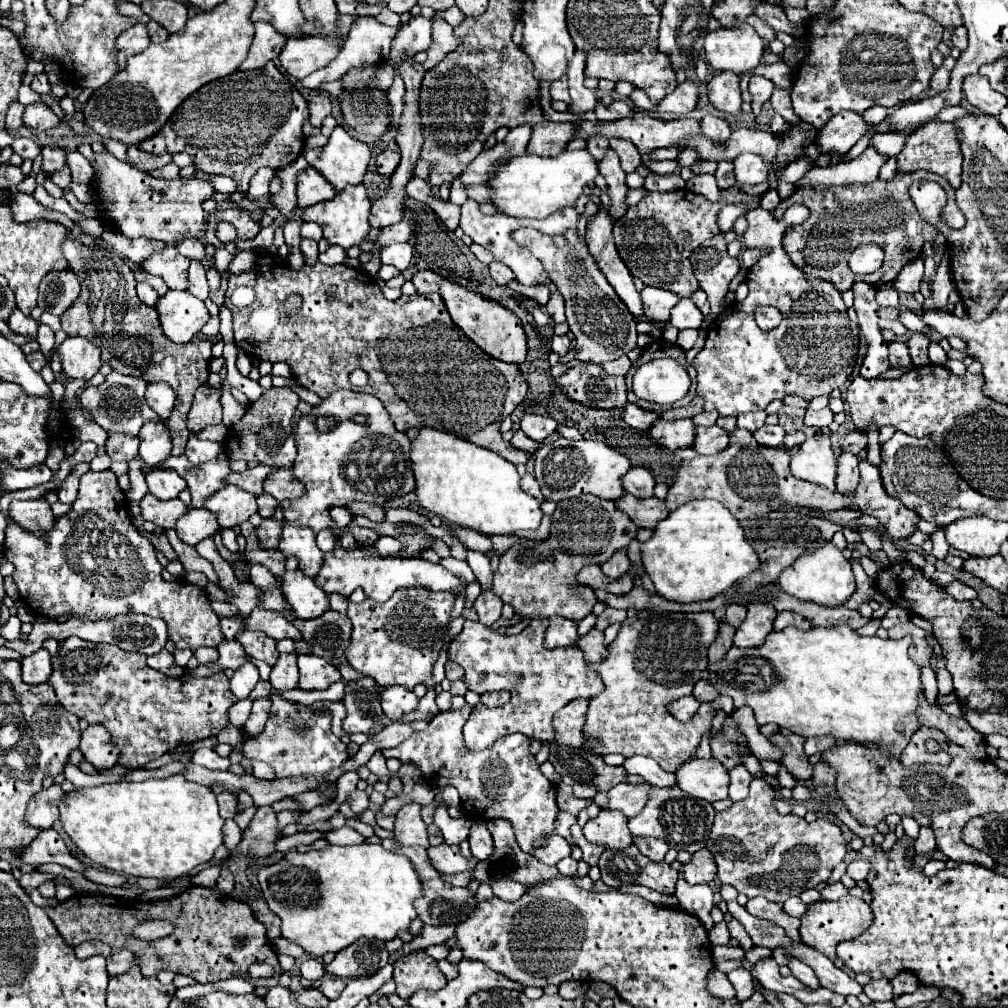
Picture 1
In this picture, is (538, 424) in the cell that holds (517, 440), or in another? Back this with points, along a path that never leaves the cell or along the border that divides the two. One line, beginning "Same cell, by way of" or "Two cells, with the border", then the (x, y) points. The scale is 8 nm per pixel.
Two cells, with the border (521, 428), (522, 431), (528, 437), (530, 437), (530, 439), (534, 439), (534, 441), (541, 442)

